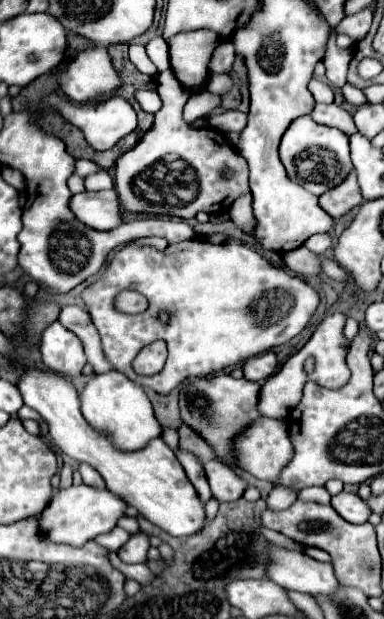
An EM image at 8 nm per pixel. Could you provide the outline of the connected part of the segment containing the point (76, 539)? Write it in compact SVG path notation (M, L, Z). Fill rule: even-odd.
M78 485L78 487L68 487L56 491L52 497L52 503L40 513L38 525L42 531L42 537L50 543L64 543L72 547L80 547L82 543L108 533L116 527L116 521L122 517L126 509L126 503L110 493L108 489L94 489L88 485Z

